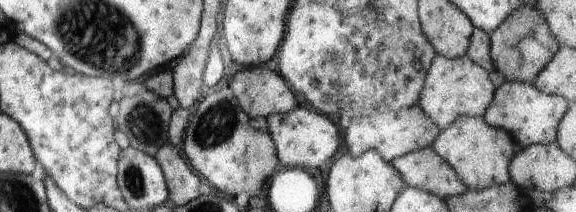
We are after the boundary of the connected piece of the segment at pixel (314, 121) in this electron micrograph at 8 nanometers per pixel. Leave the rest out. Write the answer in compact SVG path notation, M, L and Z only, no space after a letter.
M297 106L293 112L273 113L267 117L269 132L273 137L280 167L317 168L337 152L341 146L340 132L336 122L328 116Z

